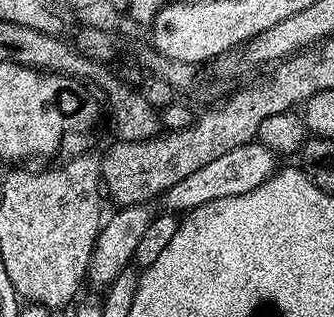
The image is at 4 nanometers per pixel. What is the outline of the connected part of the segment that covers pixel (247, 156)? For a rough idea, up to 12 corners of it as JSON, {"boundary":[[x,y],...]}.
{"boundary":[[264,144],[237,146],[163,193],[168,213],[257,190],[275,175]]}

